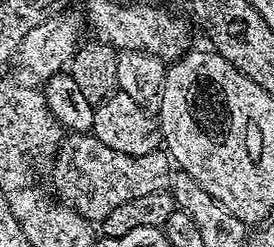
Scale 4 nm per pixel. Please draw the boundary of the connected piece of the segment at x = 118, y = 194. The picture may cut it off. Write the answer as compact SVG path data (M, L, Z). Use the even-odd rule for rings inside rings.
M91 133L69 134L63 140L51 163L52 183L56 186L57 191L55 194L62 197L64 203L91 221L103 221L110 212L118 209L118 205L123 205L126 201L134 201L134 197L142 197L145 193L155 191L168 191L174 174L174 164L163 150L157 149L145 155L118 153L110 149L110 145L102 145L102 141L98 141Z

